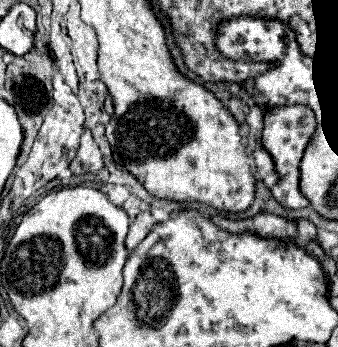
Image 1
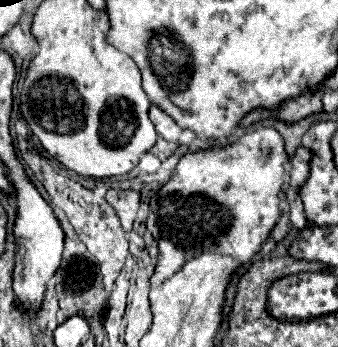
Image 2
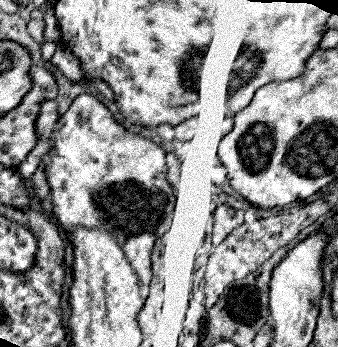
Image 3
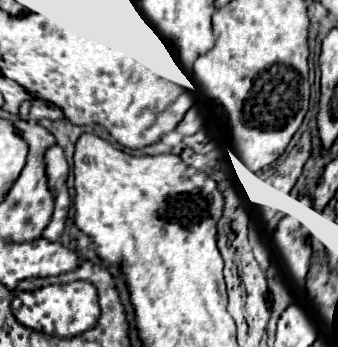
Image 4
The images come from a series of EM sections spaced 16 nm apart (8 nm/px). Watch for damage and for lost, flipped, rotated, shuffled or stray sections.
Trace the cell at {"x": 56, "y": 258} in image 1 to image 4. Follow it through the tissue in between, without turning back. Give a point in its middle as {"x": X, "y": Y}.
{"x": 245, "y": 98}

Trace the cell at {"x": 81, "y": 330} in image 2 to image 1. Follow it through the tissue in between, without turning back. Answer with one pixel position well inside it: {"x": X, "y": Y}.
{"x": 14, "y": 32}

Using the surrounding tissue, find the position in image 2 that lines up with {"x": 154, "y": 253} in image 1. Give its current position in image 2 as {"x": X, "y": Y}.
{"x": 176, "y": 99}

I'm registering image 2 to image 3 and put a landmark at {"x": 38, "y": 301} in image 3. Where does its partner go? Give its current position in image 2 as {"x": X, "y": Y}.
{"x": 251, "y": 341}

